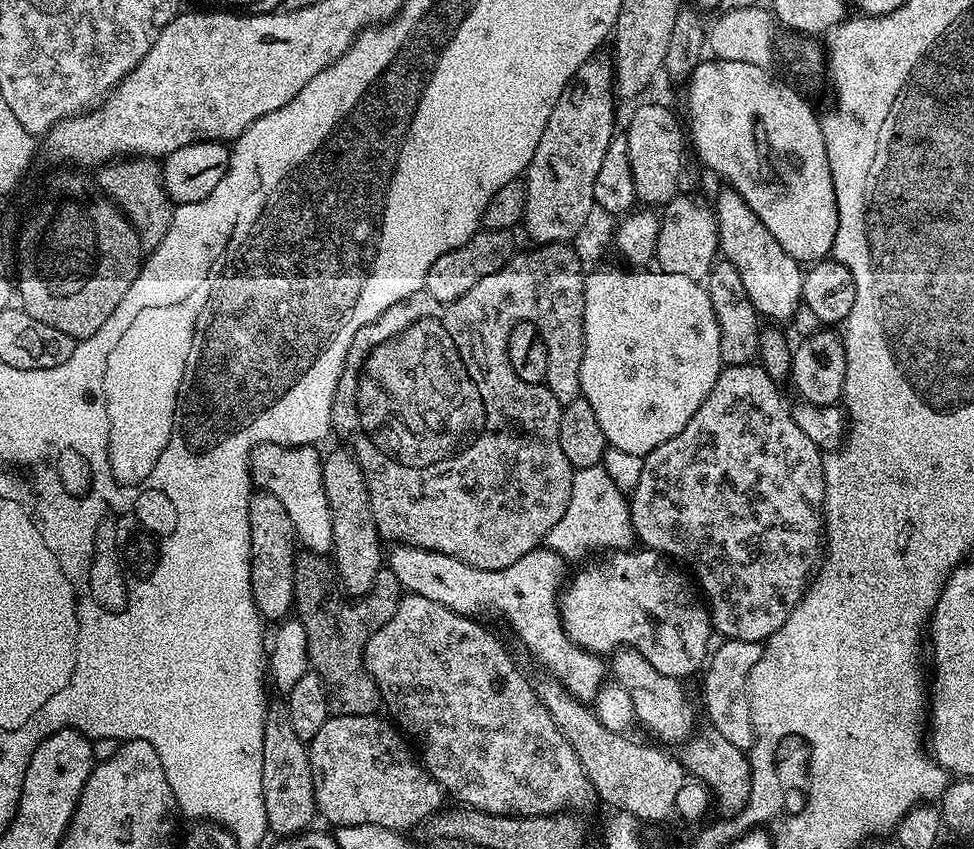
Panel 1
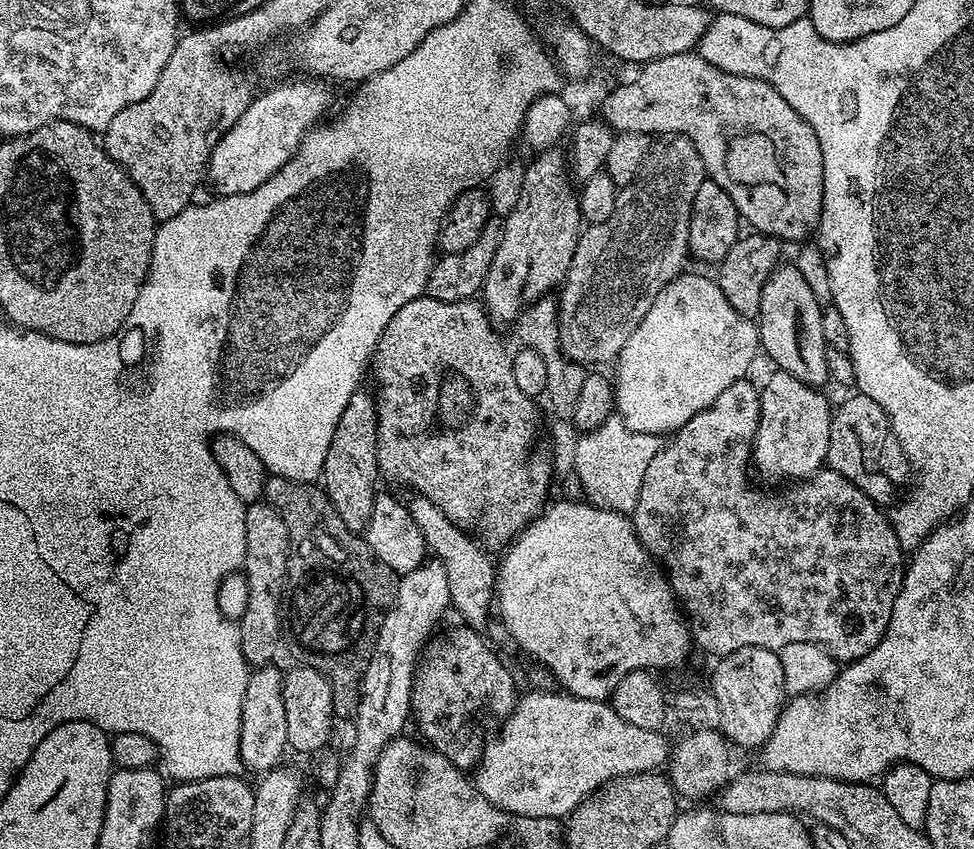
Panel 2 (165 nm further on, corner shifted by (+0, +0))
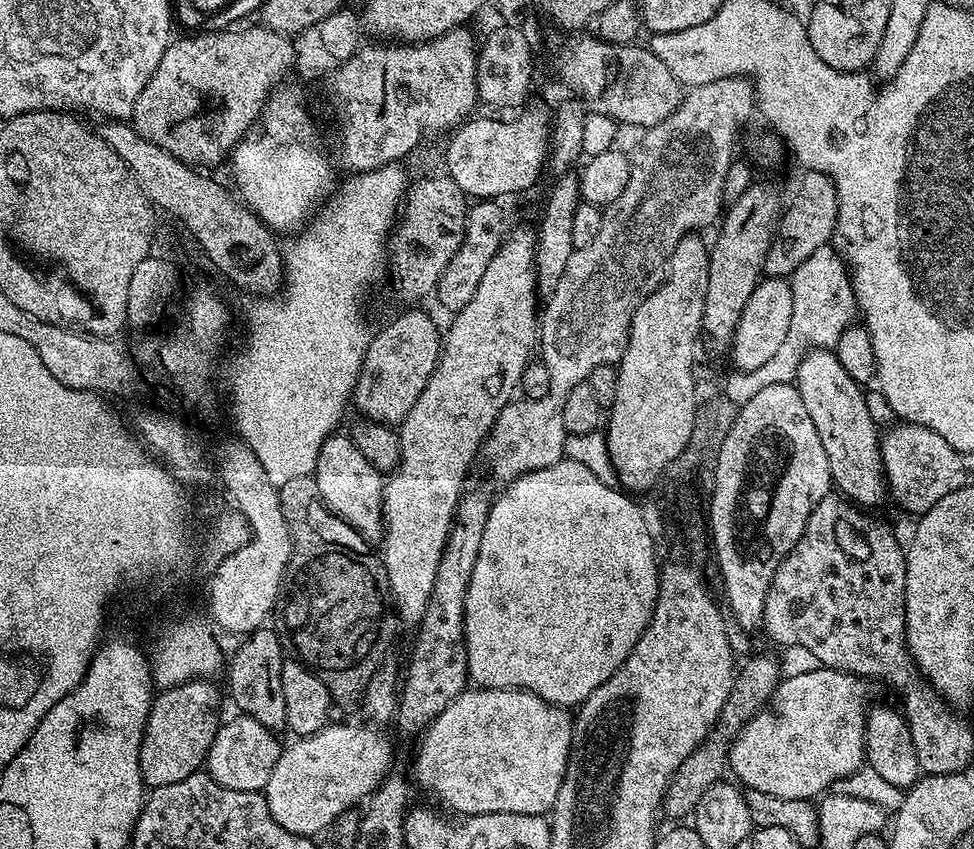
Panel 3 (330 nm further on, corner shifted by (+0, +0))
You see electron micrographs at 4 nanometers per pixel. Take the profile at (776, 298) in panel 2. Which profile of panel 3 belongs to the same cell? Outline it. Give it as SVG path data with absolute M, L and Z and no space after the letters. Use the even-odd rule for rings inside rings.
M810 348L800 357L794 383L814 421L814 430L818 430L818 438L822 438L835 491L865 510L875 509L875 504L886 500L884 467L880 461L882 432L866 410L865 389L846 374L835 351L826 348Z

